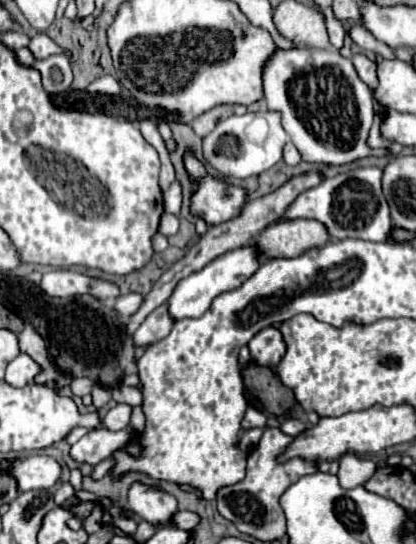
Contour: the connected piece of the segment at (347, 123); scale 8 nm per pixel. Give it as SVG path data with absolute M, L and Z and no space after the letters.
M276 48L276 54L264 64L264 102L268 110L282 112L282 126L306 162L340 166L376 154L366 144L374 122L374 100L370 88L360 80L352 60L340 56L336 48Z

